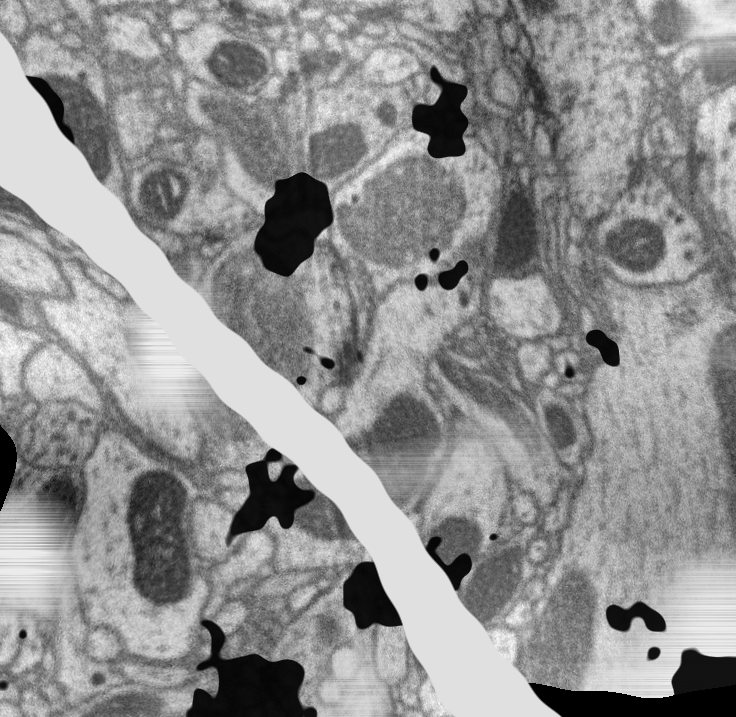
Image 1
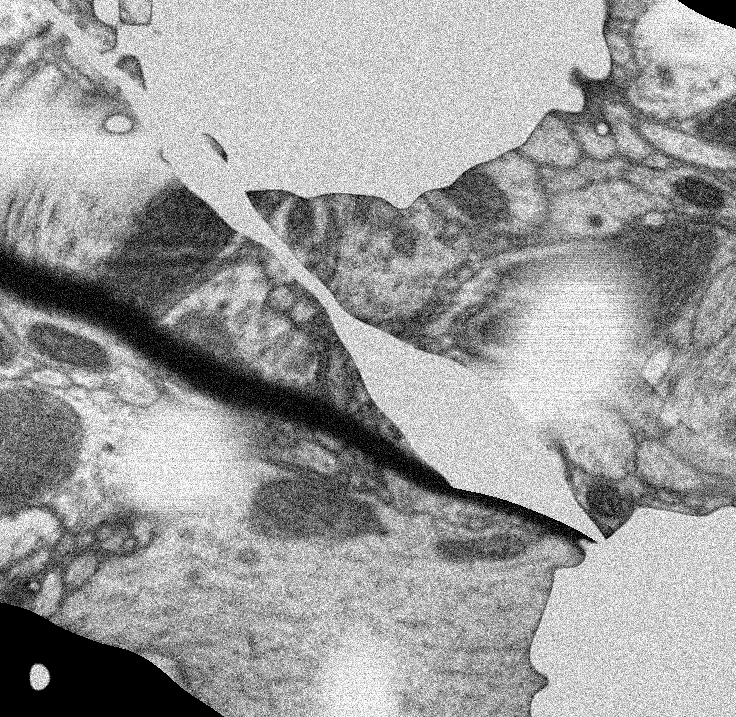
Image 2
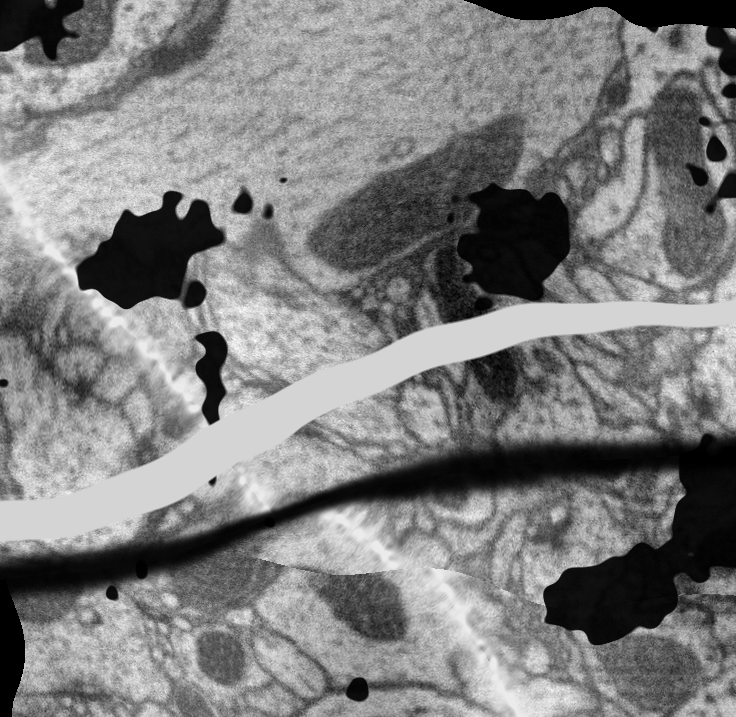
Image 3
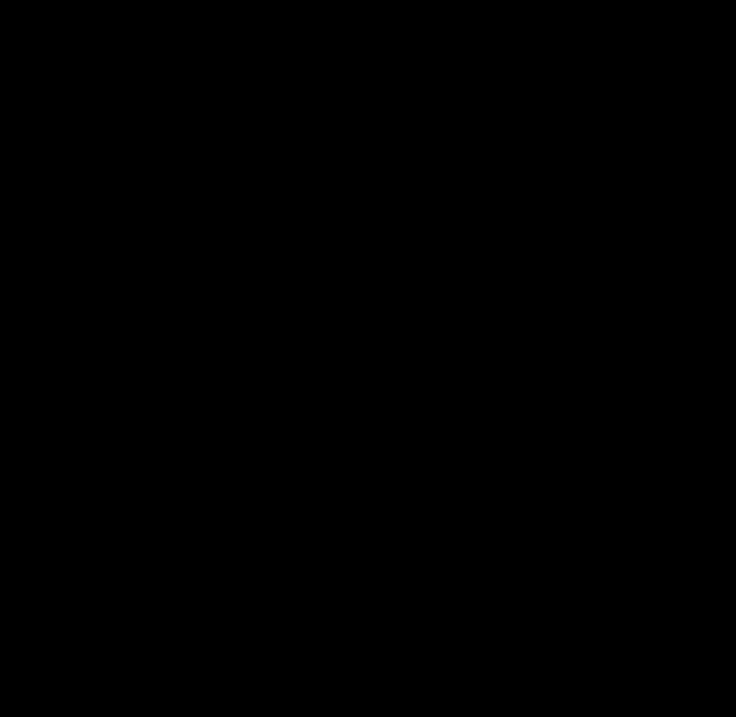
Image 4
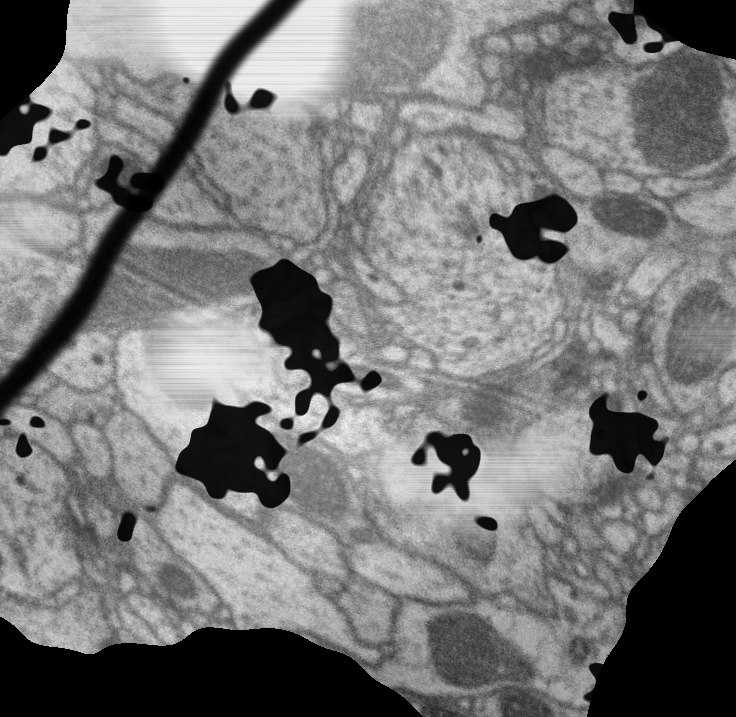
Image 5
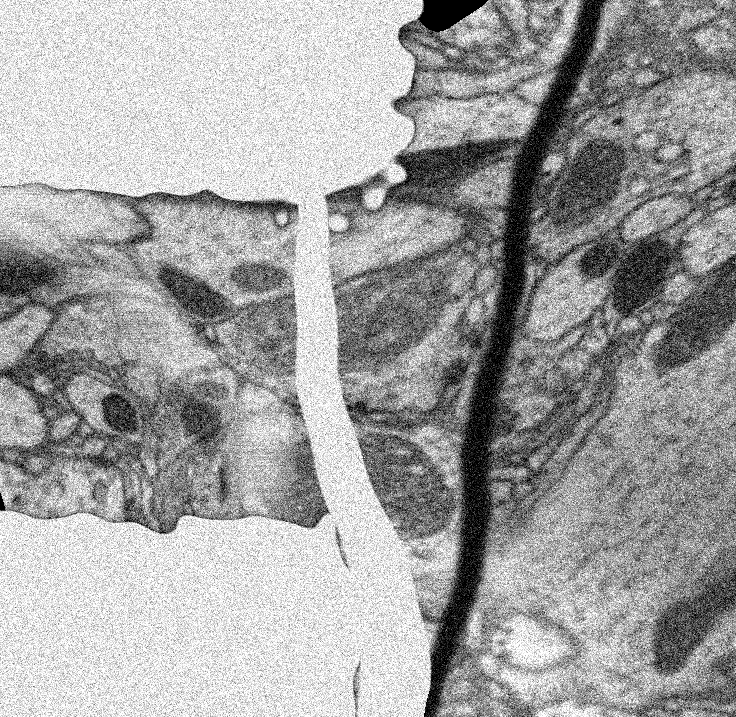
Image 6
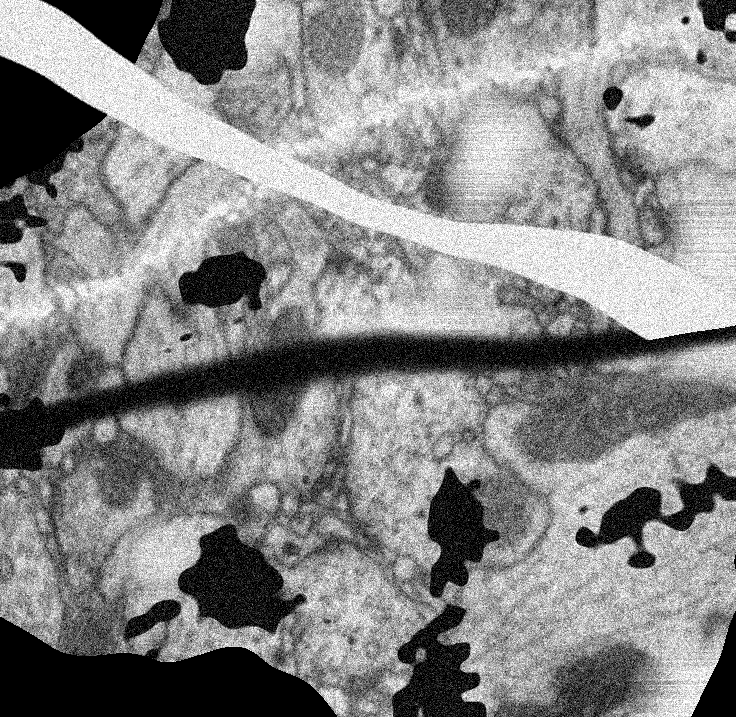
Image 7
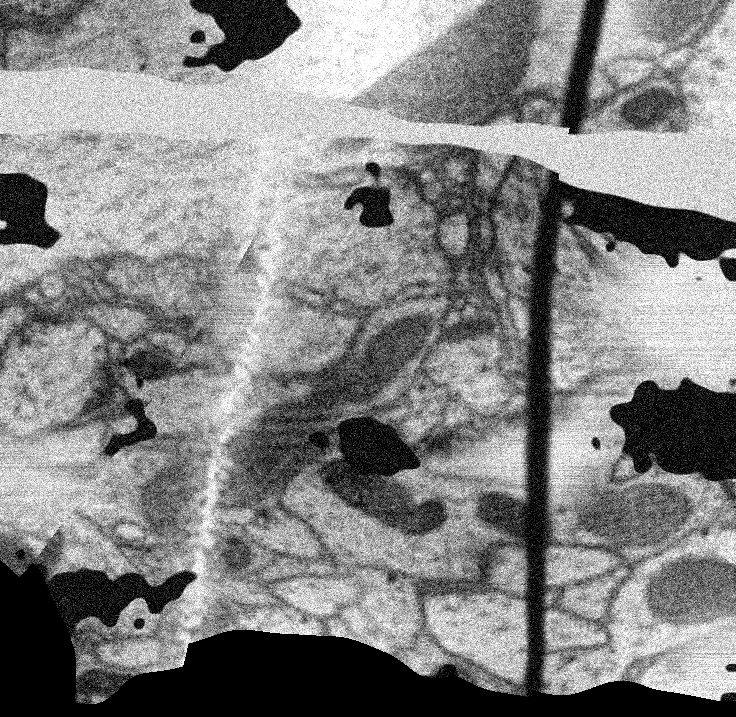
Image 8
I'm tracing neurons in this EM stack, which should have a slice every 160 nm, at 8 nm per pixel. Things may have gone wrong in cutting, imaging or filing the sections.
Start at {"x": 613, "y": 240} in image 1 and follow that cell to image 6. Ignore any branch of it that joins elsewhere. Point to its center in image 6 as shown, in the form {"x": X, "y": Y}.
{"x": 523, "y": 641}

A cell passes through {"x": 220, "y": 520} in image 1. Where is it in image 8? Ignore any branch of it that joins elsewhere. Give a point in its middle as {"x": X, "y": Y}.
{"x": 391, "y": 599}

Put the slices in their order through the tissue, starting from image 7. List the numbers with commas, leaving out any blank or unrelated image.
7, 3, 8, 5, 2, 6, 1

